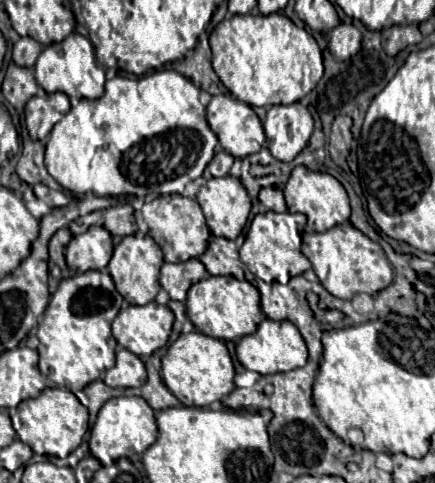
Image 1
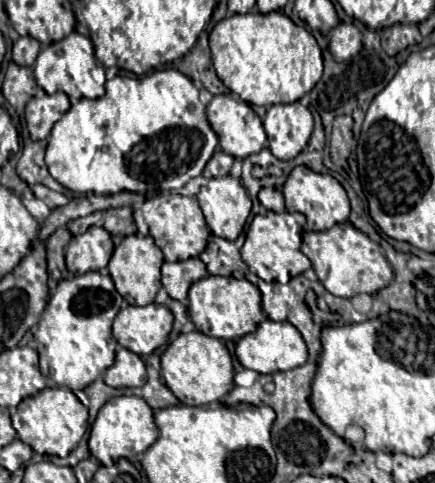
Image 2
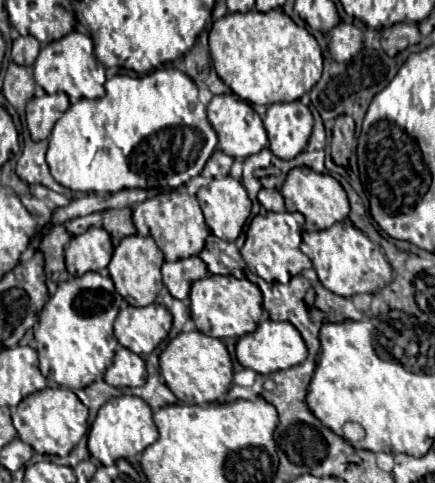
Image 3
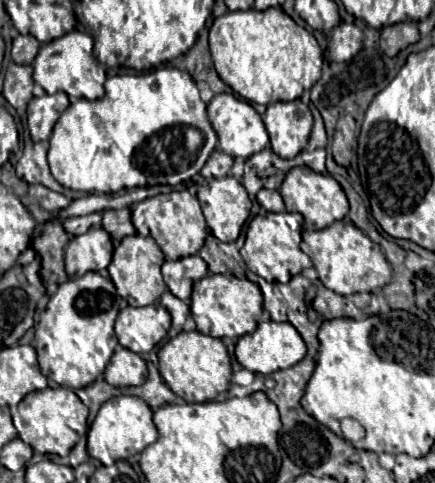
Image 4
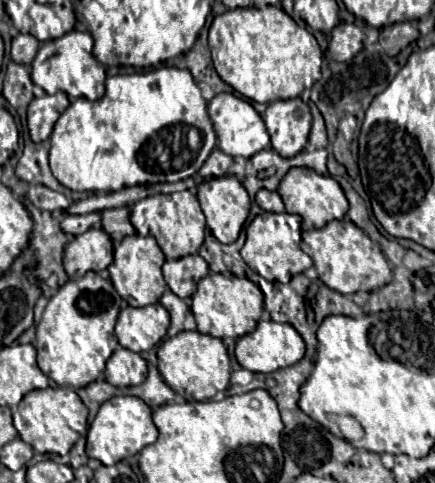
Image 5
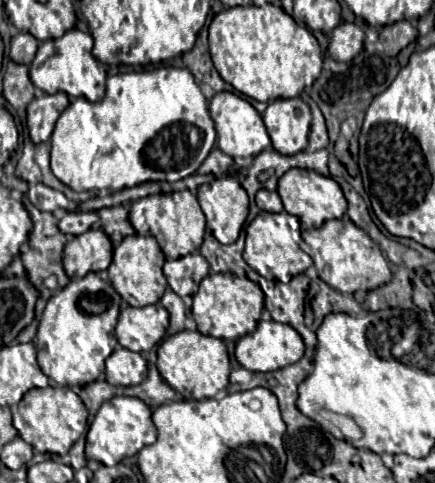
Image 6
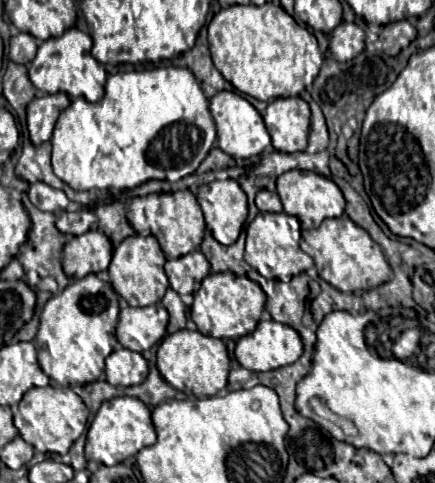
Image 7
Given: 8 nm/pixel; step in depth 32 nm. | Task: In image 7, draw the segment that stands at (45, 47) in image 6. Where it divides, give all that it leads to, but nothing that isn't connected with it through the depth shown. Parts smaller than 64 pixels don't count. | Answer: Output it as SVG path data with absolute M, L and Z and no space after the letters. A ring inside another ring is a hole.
M68 28L62 36L58 38L48 38L38 46L36 58L30 62L30 82L34 88L38 88L44 94L56 94L56 92L66 92L68 96L82 96L88 102L98 102L105 92L107 72L102 64L98 64L92 54L92 38L90 34L78 30L78 28Z

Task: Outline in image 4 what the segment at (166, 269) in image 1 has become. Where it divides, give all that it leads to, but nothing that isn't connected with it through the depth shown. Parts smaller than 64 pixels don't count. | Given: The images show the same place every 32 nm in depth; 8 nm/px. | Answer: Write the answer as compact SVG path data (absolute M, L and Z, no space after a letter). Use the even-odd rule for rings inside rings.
M194 254L174 262L164 262L162 274L164 274L164 282L168 290L180 300L186 300L192 294L194 282L198 282L200 278L208 274L208 266L198 254Z

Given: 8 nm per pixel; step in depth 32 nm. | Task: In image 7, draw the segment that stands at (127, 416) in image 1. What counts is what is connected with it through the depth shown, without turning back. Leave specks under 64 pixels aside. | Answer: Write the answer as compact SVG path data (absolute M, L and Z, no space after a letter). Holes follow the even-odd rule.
M122 396L106 400L94 416L86 434L86 460L94 460L106 466L116 466L122 460L138 454L142 448L156 442L156 430L150 420L150 410L138 398Z

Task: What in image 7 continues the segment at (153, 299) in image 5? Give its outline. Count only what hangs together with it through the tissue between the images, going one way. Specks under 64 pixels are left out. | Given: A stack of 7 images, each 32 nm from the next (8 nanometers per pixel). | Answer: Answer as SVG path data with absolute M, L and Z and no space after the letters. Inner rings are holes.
M130 236L112 254L108 268L110 284L116 294L120 294L130 306L150 306L162 300L168 290L168 278L164 274L166 256L154 236Z

